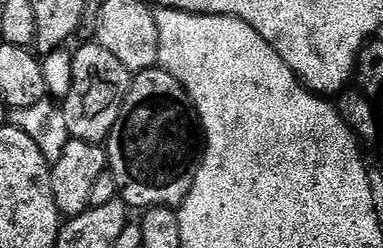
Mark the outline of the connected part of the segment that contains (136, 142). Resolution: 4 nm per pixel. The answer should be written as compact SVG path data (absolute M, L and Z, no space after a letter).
M155 66L135 73L126 102L106 141L107 171L117 184L119 199L129 209L179 209L194 186L202 159L200 116L180 85L165 68Z

